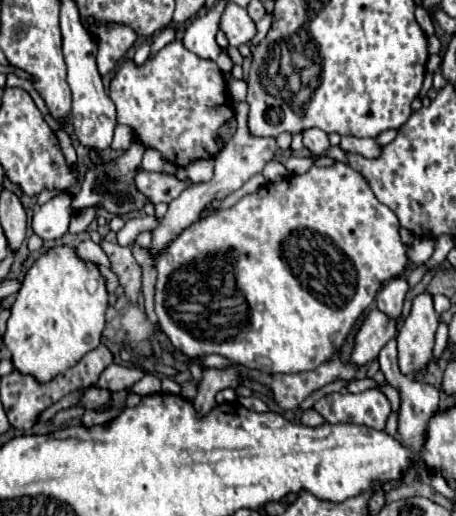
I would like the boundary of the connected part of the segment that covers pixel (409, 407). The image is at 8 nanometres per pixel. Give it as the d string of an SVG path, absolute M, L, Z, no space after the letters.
M390 339L380 355L378 355L378 361L380 361L380 369L384 371L386 375L386 383L390 383L392 387L396 387L400 391L400 397L402 397L402 407L400 407L400 419L398 419L398 437L402 443L410 445L416 453L424 447L426 443L426 433L428 433L428 423L430 419L438 413L438 403L440 403L440 393L436 387L428 385L426 381L414 381L412 377L408 375L402 375L400 369L398 369L398 357L396 357L396 339Z

